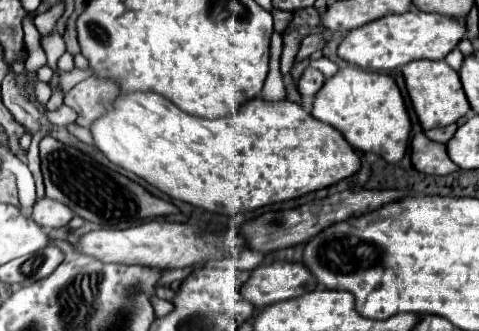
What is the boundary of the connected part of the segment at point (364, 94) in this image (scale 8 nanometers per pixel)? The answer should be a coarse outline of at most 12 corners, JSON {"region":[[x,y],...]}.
{"region":[[342,67],[312,115],[362,153],[400,161],[410,117],[386,73]]}

